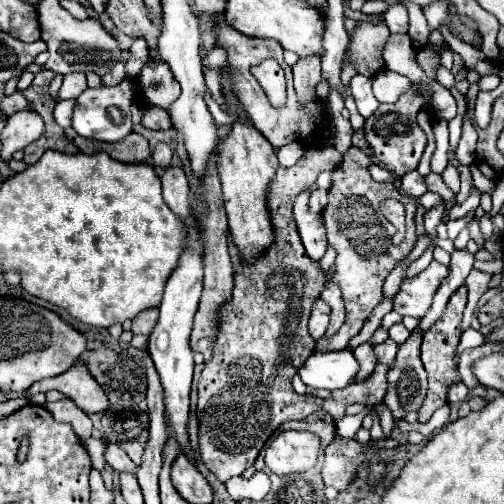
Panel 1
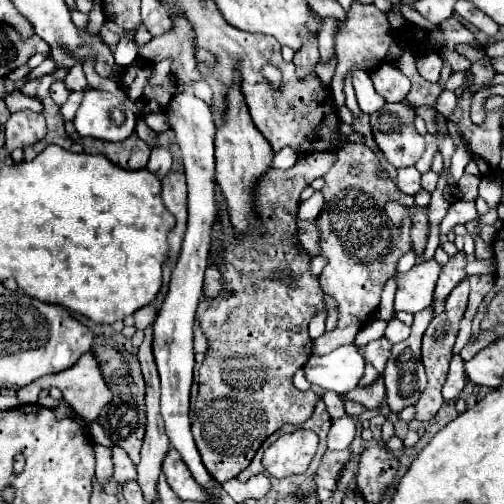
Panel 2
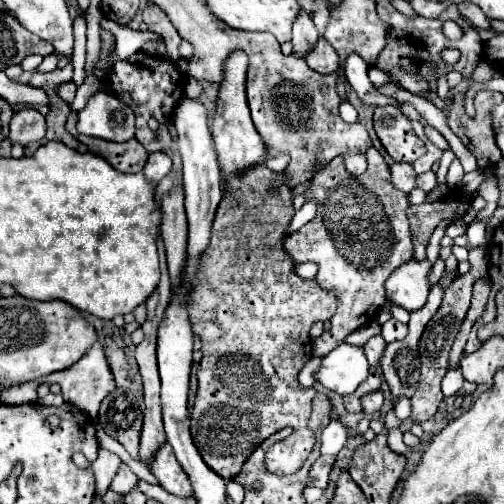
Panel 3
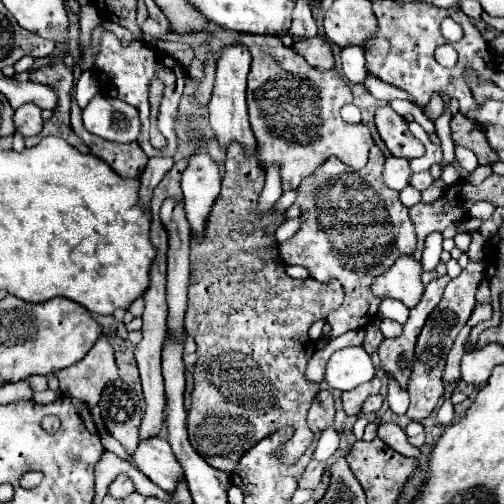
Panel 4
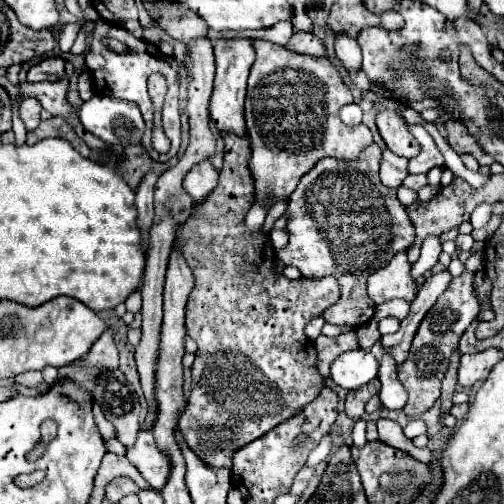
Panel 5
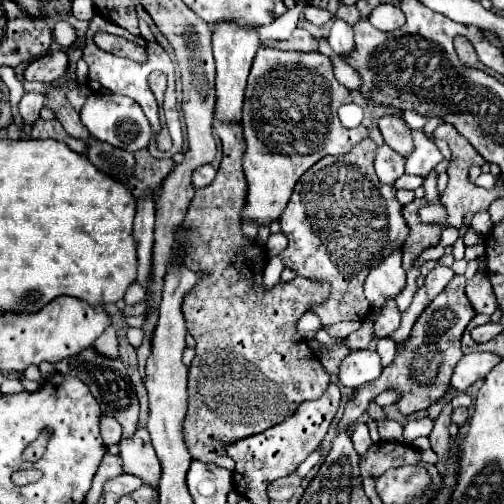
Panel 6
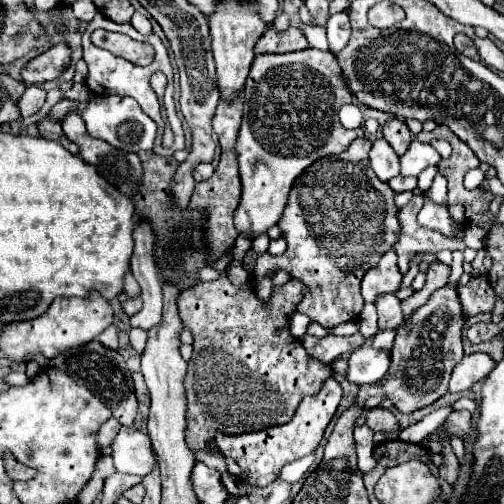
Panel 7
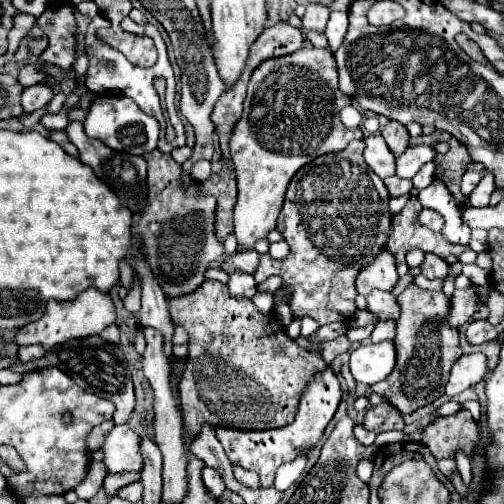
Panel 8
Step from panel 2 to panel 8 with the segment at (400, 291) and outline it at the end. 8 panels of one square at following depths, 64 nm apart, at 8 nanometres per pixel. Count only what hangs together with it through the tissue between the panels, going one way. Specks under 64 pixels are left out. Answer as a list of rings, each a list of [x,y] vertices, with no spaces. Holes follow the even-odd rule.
[[[382,250],[376,260],[368,266],[364,266],[358,276],[356,276],[356,290],[358,294],[362,296],[368,296],[368,292],[372,288],[378,288],[378,290],[390,290],[398,280],[398,274],[396,274],[396,262],[394,262],[394,256],[386,250]]]

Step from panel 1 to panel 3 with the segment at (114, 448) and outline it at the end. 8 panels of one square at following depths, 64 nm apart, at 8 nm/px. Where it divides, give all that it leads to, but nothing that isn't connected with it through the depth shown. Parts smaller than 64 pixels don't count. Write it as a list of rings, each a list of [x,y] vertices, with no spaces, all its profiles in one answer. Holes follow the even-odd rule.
[[[122,464],[122,468],[118,470],[116,478],[110,484],[110,490],[114,490],[120,496],[124,496],[124,494],[128,494],[136,486],[136,482],[138,482],[138,476],[126,464]]]

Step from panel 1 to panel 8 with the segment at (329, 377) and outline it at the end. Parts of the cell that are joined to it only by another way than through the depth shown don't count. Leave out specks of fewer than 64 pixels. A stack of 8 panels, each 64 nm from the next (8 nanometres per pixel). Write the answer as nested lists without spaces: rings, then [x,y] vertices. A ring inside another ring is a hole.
[[[384,340],[378,344],[358,346],[350,354],[350,372],[356,382],[376,384],[392,372],[396,366],[396,344],[394,340]]]

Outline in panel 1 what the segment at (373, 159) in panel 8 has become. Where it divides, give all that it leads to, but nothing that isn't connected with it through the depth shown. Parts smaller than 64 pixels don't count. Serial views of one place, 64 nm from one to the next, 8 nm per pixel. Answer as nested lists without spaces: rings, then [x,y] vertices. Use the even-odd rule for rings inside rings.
[[[410,170],[400,178],[400,188],[404,194],[408,194],[410,198],[418,198],[422,196],[428,188],[424,184],[424,178],[418,174],[418,170]]]

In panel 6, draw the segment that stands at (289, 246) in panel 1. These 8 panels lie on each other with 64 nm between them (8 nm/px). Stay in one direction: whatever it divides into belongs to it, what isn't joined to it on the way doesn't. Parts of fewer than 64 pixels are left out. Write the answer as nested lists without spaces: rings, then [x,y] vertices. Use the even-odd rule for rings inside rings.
[[[216,120],[214,130],[222,140],[222,162],[218,174],[210,186],[196,190],[184,220],[186,232],[178,238],[182,244],[186,244],[182,246],[180,254],[188,268],[208,274],[184,296],[182,302],[186,328],[196,340],[196,356],[190,364],[188,374],[188,414],[184,420],[184,440],[194,458],[218,464],[234,472],[234,461],[224,452],[226,444],[264,432],[270,426],[284,422],[304,400],[314,400],[324,394],[324,388],[328,388],[330,374],[312,354],[308,342],[296,334],[296,322],[312,304],[326,300],[330,288],[328,284],[304,278],[278,282],[270,292],[262,288],[262,270],[268,254],[256,242],[246,242],[240,230],[240,212],[246,200],[246,178],[242,172],[242,126],[222,124],[220,120]]]

